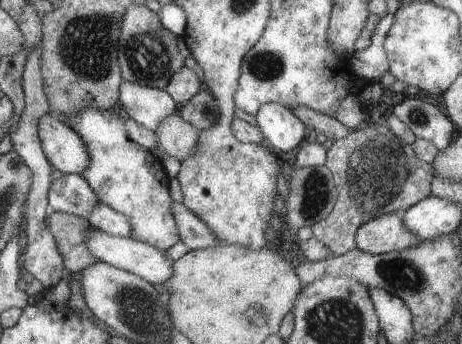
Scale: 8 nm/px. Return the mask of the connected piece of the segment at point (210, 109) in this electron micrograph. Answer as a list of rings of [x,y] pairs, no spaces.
[[[208,90],[199,91],[187,104],[180,106],[178,112],[198,131],[213,126],[219,116],[216,100]]]

